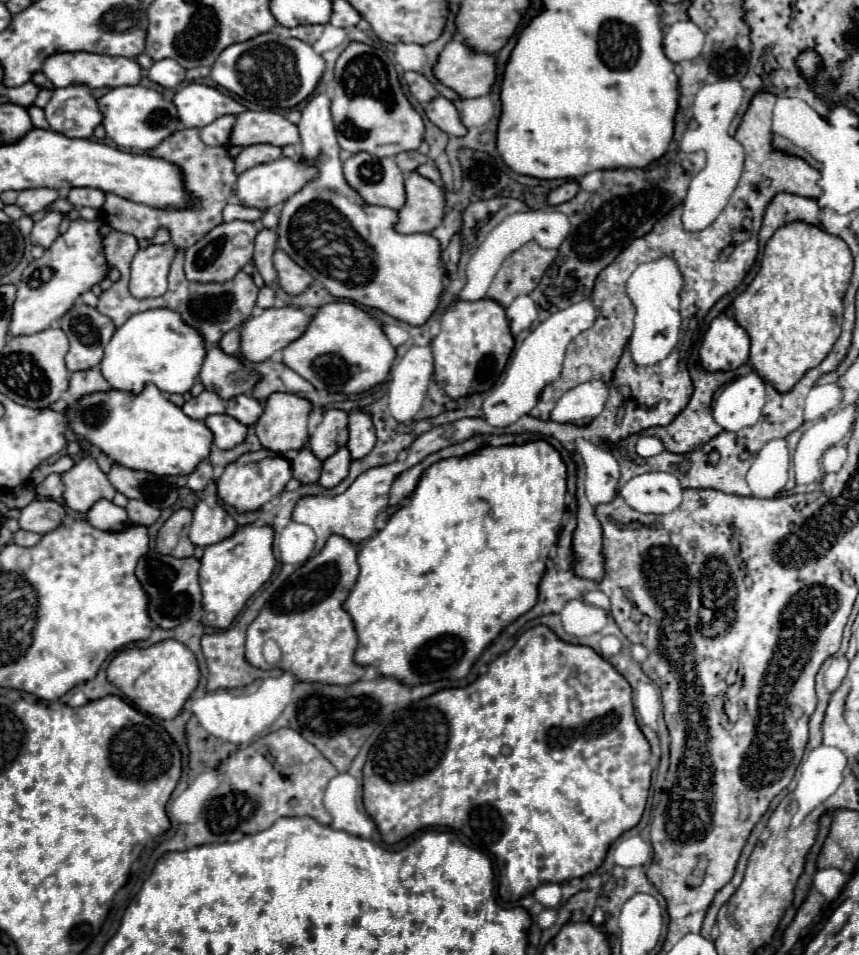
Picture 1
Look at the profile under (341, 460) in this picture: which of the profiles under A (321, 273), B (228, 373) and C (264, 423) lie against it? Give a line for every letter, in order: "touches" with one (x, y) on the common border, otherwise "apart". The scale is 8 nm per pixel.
A: apart
B: apart
C: apart

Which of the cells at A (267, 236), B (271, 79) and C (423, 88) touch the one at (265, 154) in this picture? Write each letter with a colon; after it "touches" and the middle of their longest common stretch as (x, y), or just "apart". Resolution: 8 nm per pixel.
A: apart
B: apart
C: apart

